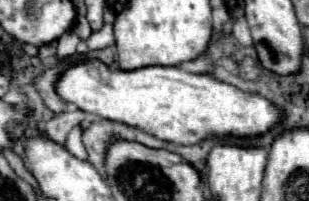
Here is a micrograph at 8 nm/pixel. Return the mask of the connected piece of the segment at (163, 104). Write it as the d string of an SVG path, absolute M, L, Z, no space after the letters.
M81 60L69 66L57 78L55 90L65 102L75 104L83 112L91 112L107 120L135 126L159 140L167 140L173 144L197 144L207 136L221 136L221 134L255 136L267 132L281 118L279 110L269 100L257 94L245 94L239 88L219 82L207 74L191 74L175 66L143 66L137 70L121 70L119 66L109 66L101 60Z

